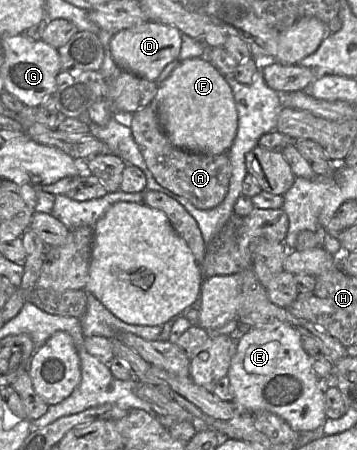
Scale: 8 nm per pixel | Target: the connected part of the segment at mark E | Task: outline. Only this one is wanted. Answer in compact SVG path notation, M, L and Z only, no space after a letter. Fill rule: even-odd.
M272 324L252 328L239 326L235 337L236 352L228 368L227 376L234 395L234 403L242 410L254 414L269 411L284 419L297 432L322 428L327 417L324 411L325 392L321 380L316 376L312 356L302 347L301 333L287 324Z

